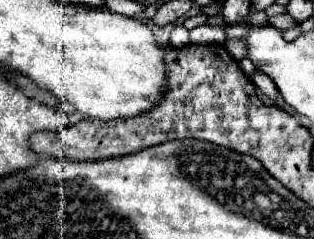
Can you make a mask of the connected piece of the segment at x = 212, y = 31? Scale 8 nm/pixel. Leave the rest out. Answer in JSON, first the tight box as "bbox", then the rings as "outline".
{"bbox":[191,25,225,43],"outline":[[[199,25],[191,29],[191,43],[225,43],[223,27]]]}

